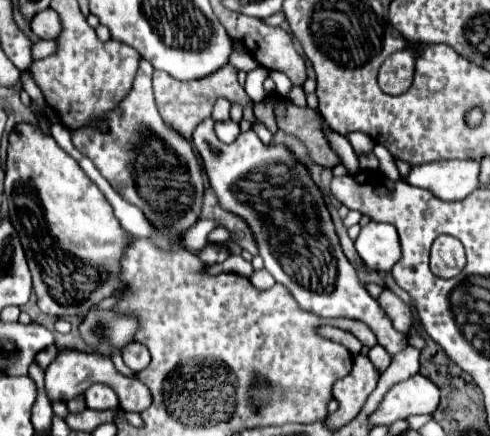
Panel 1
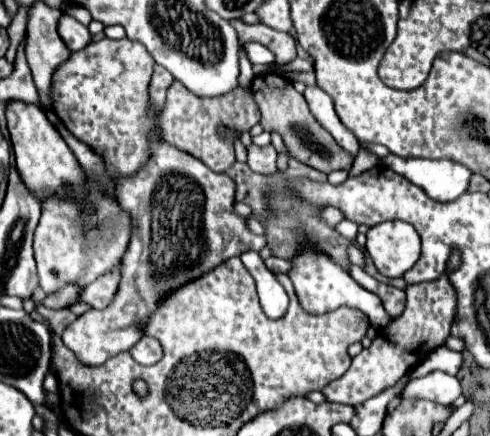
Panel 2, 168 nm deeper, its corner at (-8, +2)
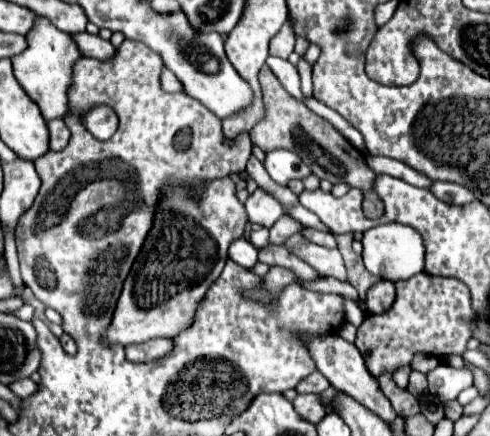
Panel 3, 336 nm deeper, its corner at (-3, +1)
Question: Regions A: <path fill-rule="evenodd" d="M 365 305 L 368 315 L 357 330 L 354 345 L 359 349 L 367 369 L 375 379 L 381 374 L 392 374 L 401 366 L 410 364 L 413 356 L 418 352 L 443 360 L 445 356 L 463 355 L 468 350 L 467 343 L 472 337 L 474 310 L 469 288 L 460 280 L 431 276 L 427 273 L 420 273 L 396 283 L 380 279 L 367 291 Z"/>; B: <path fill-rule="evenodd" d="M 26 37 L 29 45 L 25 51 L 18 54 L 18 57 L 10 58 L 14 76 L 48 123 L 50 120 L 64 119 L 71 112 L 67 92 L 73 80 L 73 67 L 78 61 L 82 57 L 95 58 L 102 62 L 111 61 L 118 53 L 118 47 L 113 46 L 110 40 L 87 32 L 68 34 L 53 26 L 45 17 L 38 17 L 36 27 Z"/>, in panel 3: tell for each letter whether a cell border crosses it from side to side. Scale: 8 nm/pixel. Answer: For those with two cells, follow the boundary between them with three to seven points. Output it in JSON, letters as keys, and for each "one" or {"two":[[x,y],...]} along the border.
{"A":{"two":[[396,283],[395,299],[392,304],[382,313],[368,313]]},"B":{"two":[[72,34],[71,36],[82,56]]}}

